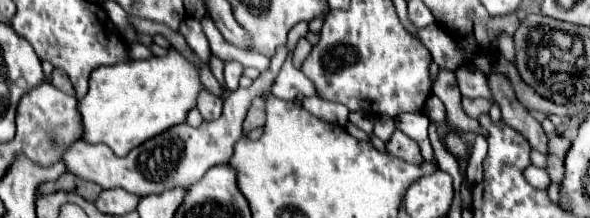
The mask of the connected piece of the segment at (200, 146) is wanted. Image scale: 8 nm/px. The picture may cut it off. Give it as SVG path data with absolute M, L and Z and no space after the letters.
M282 45L276 51L276 55L270 59L270 67L266 71L262 71L248 89L240 87L240 89L228 93L228 97L224 99L224 111L222 111L220 119L216 119L216 121L202 121L202 125L196 129L190 127L188 123L174 125L174 127L166 129L164 133L144 141L142 145L132 149L126 157L116 157L112 153L112 149L108 149L108 145L104 145L104 143L90 145L90 143L74 141L64 151L62 161L66 163L66 169L70 173L74 173L86 181L98 183L102 189L122 187L138 197L146 197L152 193L164 193L174 187L190 189L196 181L200 181L200 177L204 177L204 173L210 167L226 165L230 161L232 149L234 149L236 141L242 137L242 123L248 113L248 105L252 103L254 97L272 91L274 79L280 73L280 67L286 57L288 57L288 47Z

